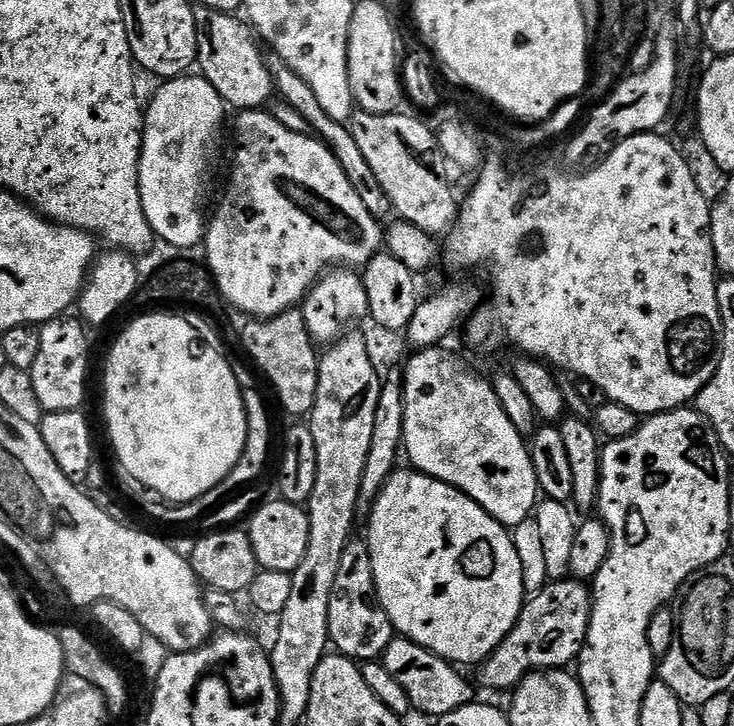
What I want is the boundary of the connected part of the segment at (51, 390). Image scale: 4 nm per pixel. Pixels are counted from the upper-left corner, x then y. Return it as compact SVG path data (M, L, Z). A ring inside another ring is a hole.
M58 316L54 320L47 320L40 328L38 358L34 361L31 373L34 394L38 394L38 402L44 407L45 413L75 412L81 407L80 403L88 392L89 329L73 316Z

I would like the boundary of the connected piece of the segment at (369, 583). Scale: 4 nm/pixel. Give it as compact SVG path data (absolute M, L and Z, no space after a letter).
M354 538L346 546L346 554L342 554L342 566L338 566L338 578L334 578L334 590L330 594L330 630L328 631L328 639L331 647L335 649L339 655L348 656L357 662L376 662L383 657L385 650L390 646L390 642L394 639L394 629L390 618L386 614L384 607L380 605L380 599L376 593L376 583L374 582L374 562L370 558L370 550L368 549L367 539Z

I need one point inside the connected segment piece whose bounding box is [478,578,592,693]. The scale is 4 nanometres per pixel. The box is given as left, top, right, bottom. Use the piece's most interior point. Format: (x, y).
(553, 627)

